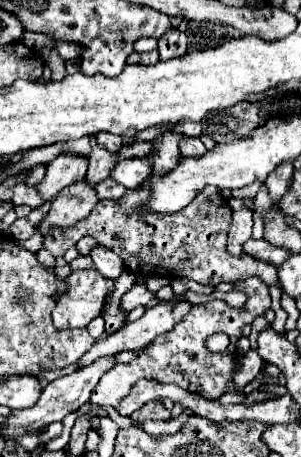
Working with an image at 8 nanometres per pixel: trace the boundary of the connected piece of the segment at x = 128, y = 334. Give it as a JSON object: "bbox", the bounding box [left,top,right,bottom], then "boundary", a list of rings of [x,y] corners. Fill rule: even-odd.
{"bbox":[79,300,193,366],"boundary":[[[187,300],[151,306],[139,320],[123,326],[119,332],[111,334],[107,340],[97,342],[89,350],[89,354],[85,354],[85,358],[79,360],[79,366],[87,366],[105,354],[143,348],[145,344],[153,342],[159,334],[173,330],[173,326],[179,324],[189,314],[191,308],[193,308],[193,304]]]}

